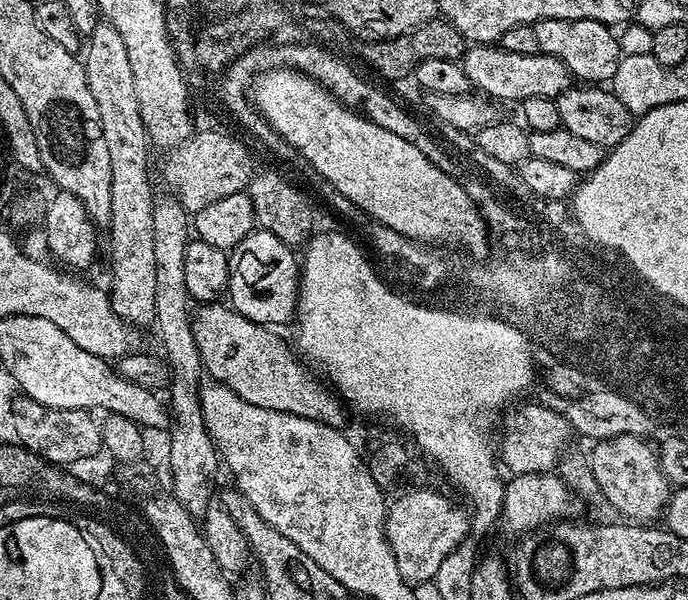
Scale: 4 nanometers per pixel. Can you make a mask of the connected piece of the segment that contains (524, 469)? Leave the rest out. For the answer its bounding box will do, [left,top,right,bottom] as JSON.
[498,402,570,476]

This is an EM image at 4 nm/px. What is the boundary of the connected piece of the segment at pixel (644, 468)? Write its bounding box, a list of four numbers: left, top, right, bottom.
[590,436,670,522]

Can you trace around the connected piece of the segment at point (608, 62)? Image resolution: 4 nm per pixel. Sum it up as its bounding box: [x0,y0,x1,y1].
[532,18,622,82]

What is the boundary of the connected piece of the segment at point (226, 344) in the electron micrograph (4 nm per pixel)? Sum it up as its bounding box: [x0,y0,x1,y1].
[191,302,345,429]

